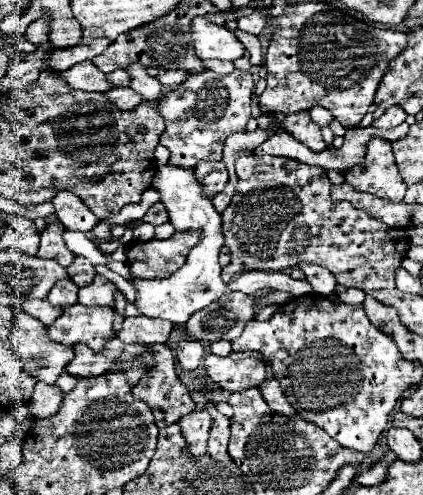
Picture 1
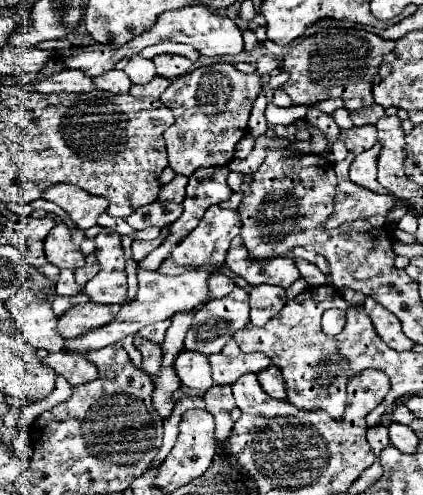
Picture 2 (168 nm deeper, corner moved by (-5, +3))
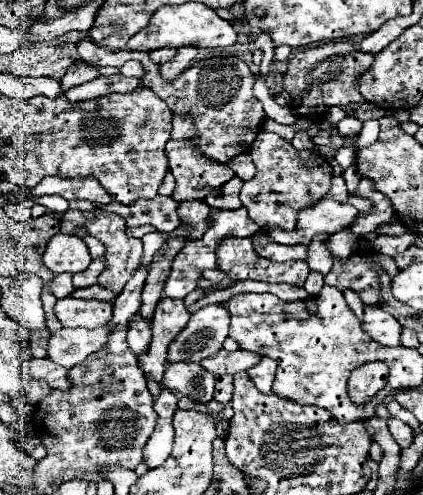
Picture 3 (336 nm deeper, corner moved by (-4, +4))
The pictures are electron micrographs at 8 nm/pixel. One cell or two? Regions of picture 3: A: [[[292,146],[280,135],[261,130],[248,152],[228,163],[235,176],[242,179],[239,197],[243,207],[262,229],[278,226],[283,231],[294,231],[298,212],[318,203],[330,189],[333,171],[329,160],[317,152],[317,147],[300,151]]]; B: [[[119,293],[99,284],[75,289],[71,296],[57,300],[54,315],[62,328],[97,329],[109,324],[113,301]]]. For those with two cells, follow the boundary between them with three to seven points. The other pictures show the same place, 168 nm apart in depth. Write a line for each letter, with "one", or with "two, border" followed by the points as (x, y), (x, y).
A: two, border (248, 151), (254, 166), (254, 174), (243, 182)
B: two, border (71, 296), (92, 298), (112, 302)

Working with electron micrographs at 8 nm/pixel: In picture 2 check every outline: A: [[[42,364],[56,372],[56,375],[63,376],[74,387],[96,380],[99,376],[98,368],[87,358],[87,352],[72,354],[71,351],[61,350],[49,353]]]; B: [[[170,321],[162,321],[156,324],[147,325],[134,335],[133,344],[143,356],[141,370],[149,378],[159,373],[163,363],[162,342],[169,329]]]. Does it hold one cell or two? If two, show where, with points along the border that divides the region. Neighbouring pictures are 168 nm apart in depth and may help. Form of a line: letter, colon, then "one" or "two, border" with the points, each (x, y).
A: one
B: two, border (136, 334), (149, 339), (161, 344)

